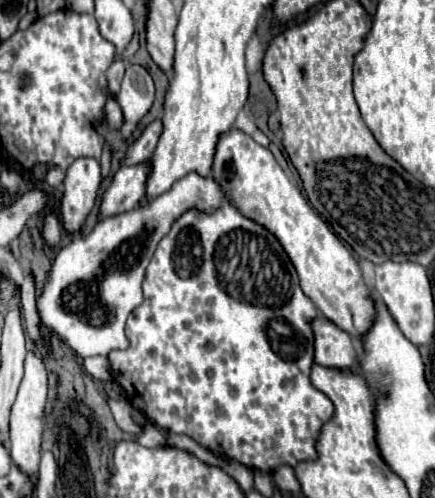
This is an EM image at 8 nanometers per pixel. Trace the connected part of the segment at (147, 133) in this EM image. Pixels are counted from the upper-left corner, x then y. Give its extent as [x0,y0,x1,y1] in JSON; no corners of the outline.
[121,119,161,165]

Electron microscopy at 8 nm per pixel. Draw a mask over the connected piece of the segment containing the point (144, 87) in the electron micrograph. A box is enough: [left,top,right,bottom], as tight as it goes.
[117,65,155,137]

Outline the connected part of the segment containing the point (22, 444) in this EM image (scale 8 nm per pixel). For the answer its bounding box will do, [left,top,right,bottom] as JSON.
[11,351,47,475]

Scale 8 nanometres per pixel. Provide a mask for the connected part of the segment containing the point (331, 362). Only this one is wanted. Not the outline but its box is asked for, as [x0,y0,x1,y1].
[311,315,357,369]

